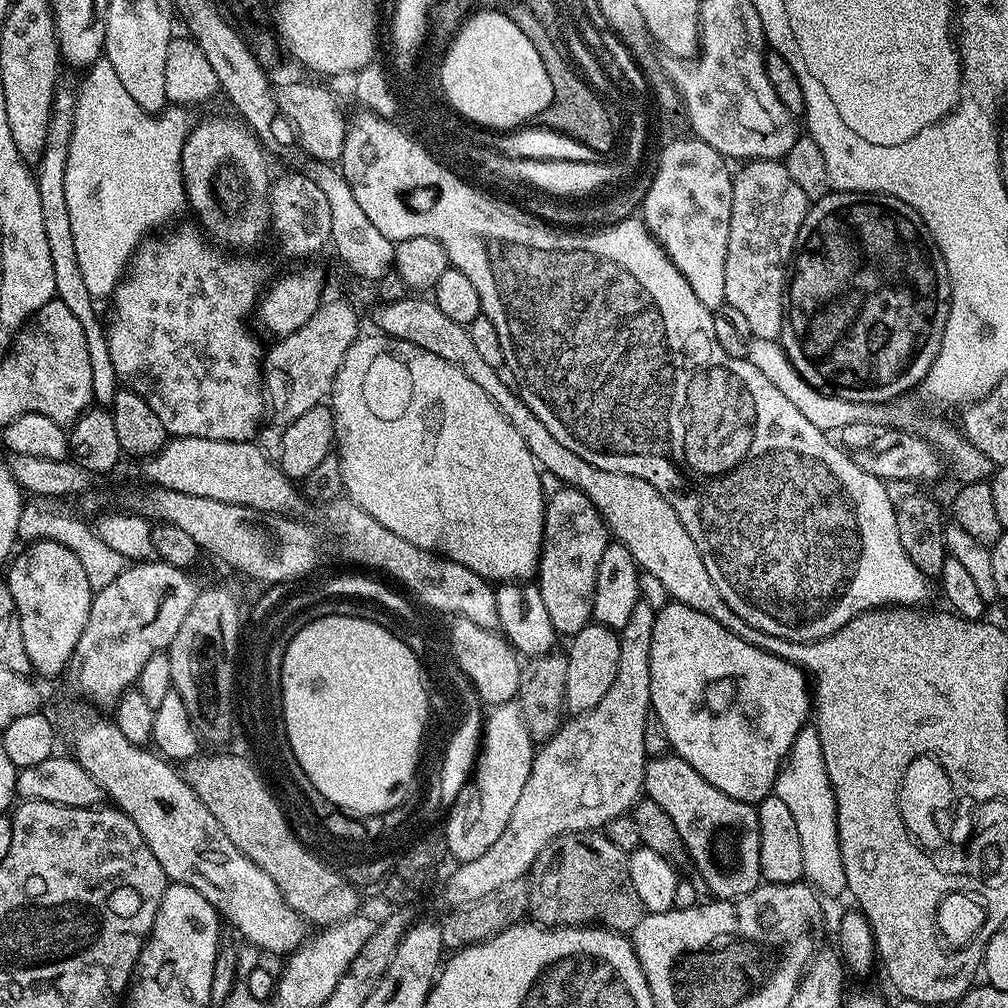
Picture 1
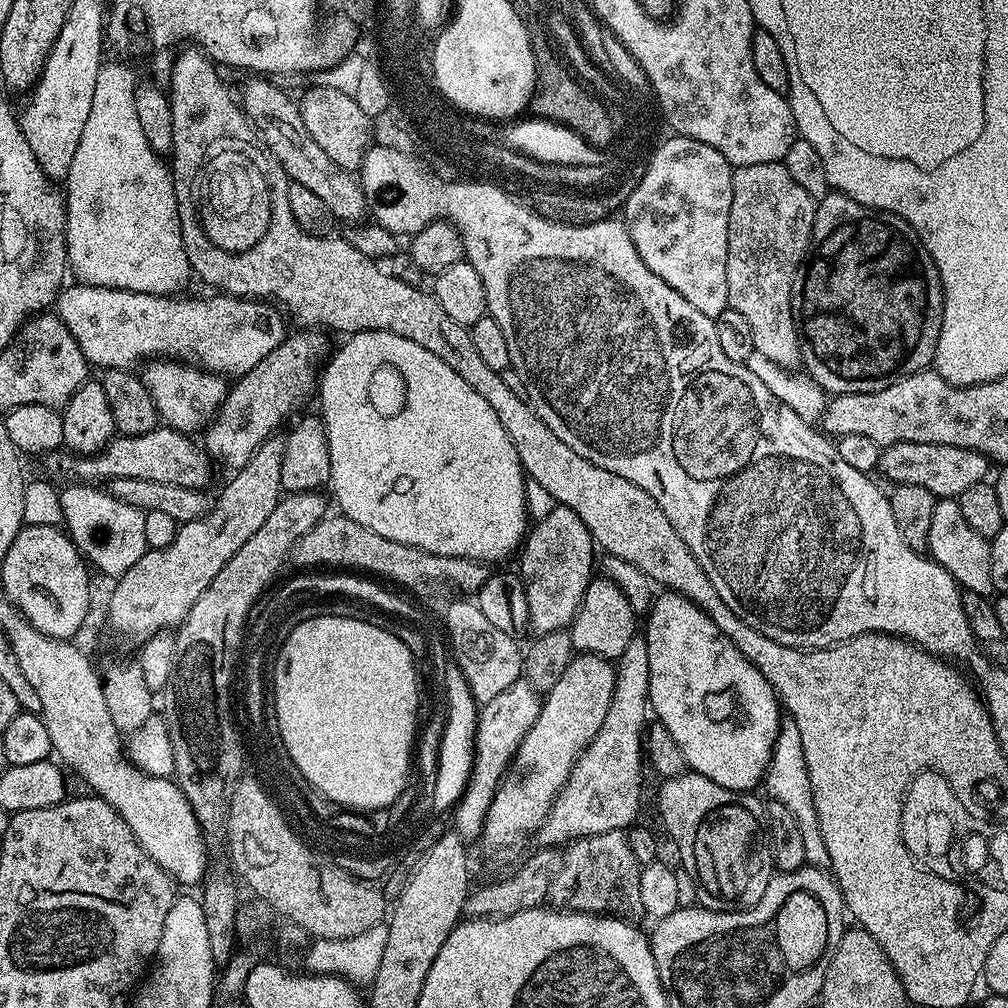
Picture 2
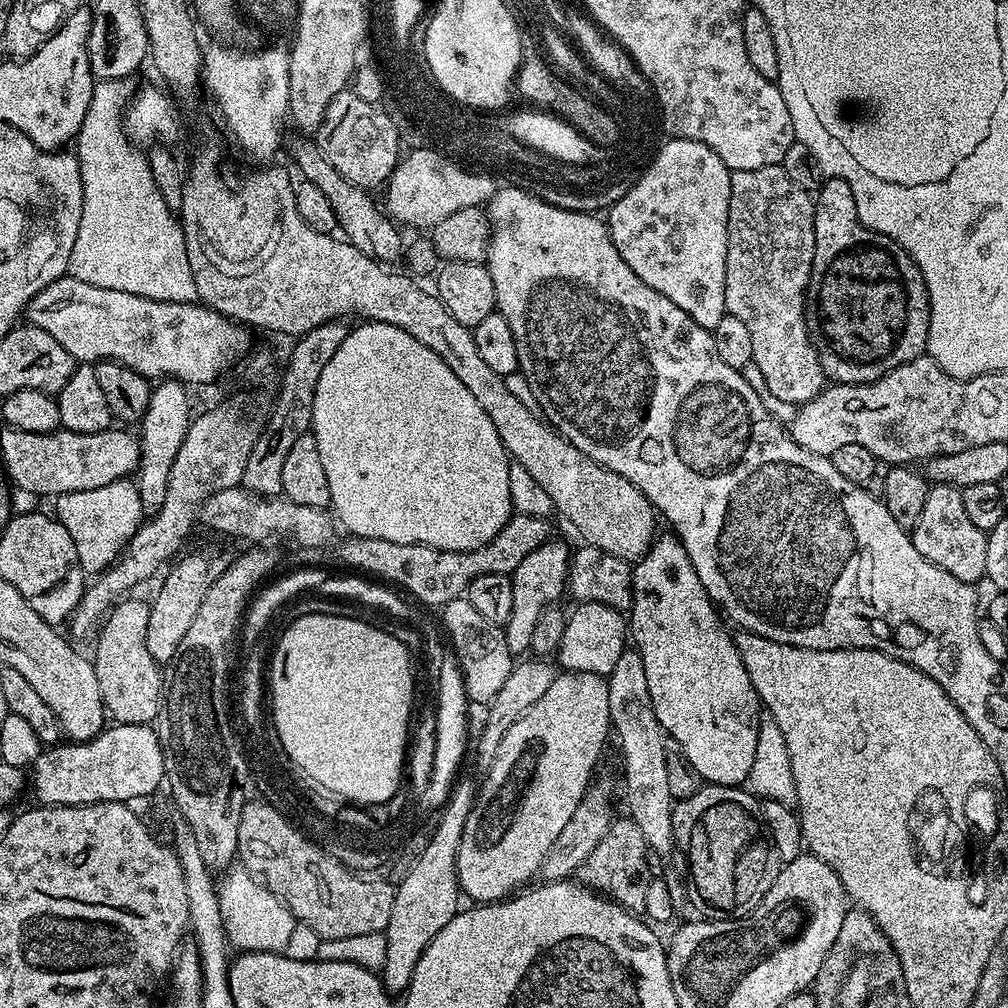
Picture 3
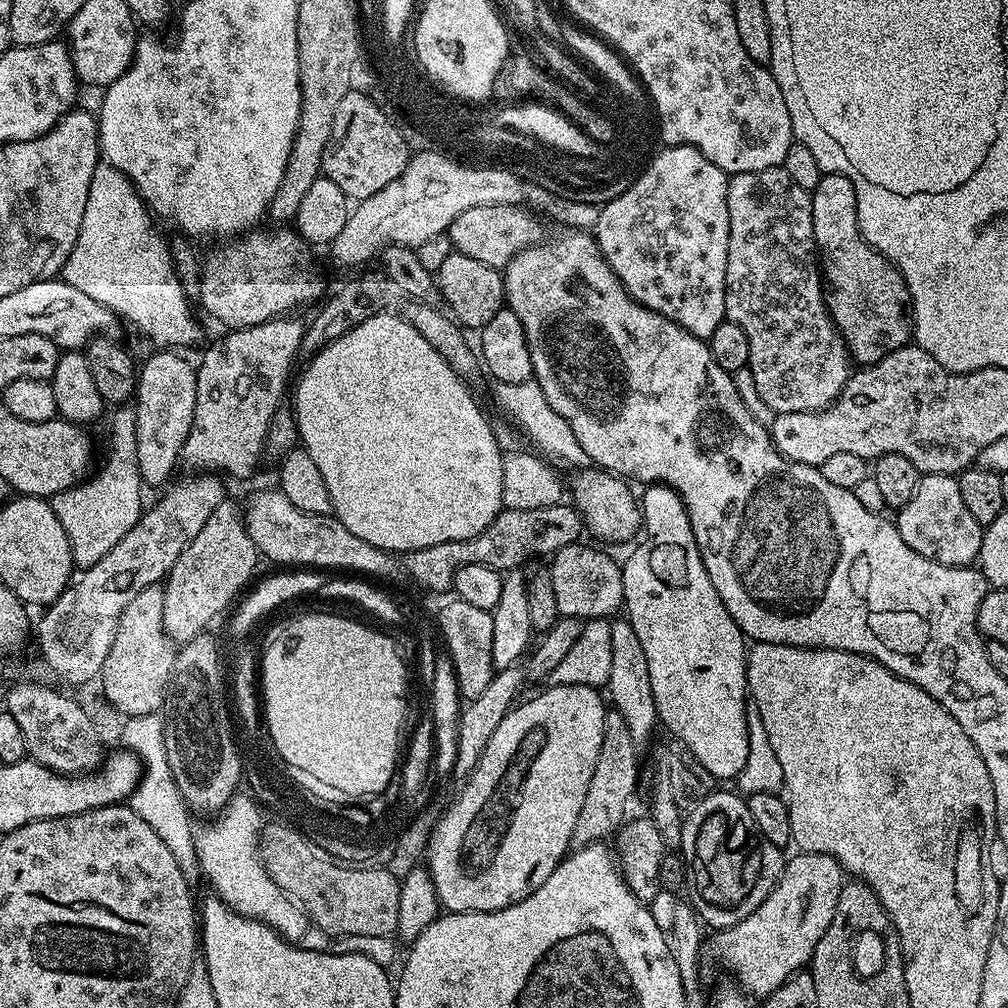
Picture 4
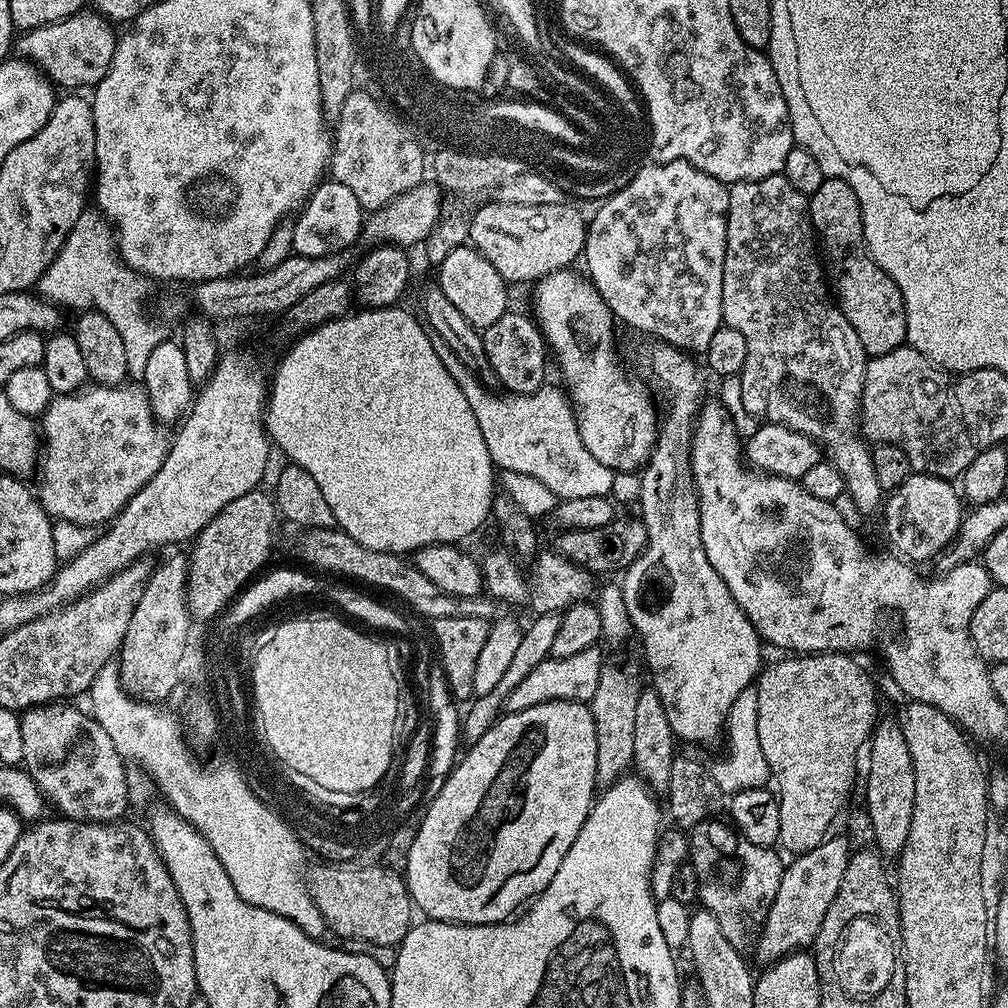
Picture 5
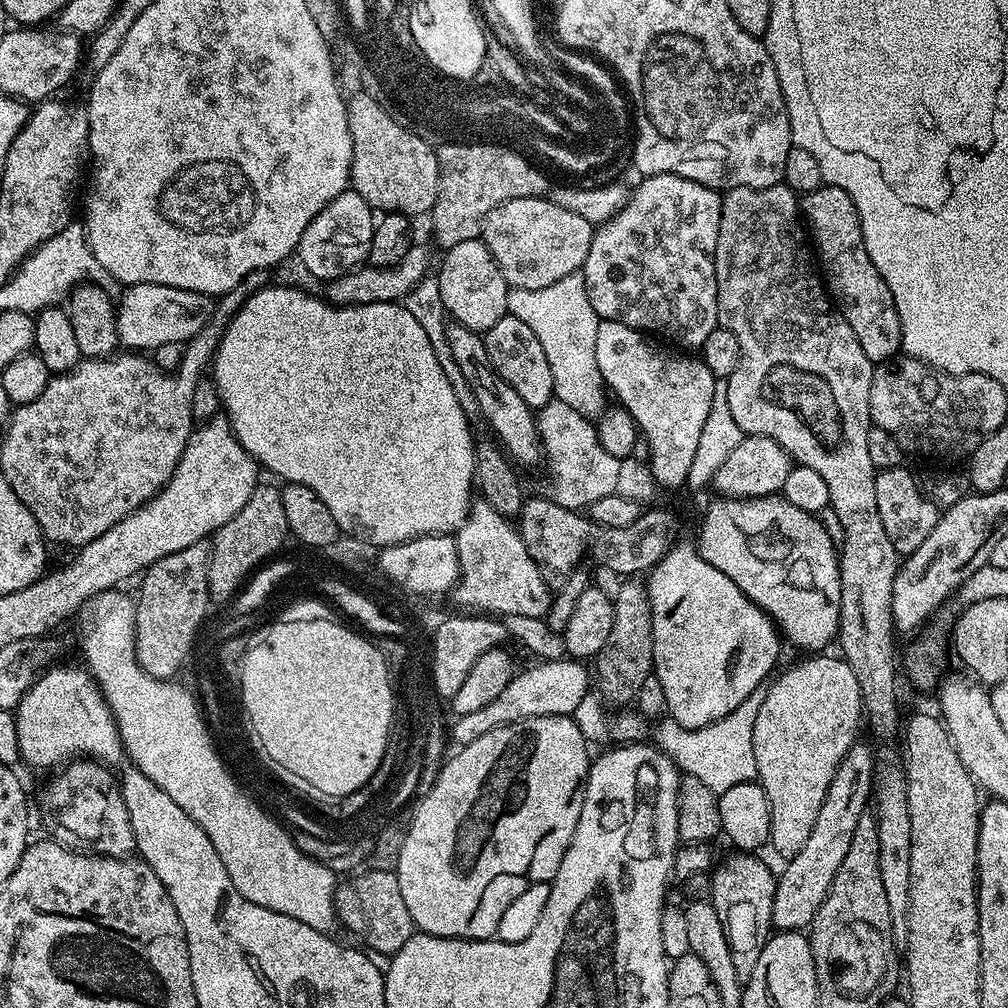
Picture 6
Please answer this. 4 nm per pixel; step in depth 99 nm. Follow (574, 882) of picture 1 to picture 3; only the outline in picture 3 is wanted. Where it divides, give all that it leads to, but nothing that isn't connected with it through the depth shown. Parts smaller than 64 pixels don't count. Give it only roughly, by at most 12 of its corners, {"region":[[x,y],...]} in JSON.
{"region":[[613,819],[579,883],[643,914],[654,879],[646,838]]}

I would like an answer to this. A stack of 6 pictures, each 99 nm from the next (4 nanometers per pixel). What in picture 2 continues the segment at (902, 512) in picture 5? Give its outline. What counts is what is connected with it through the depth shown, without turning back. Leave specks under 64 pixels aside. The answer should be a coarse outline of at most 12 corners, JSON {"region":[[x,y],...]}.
{"region":[[940,498],[927,555],[964,592],[991,597],[992,541]]}

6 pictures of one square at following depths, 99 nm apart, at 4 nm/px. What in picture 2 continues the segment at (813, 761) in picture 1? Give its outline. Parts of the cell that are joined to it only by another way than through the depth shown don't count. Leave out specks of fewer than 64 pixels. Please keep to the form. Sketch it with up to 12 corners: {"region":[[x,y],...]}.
{"region":[[790,718],[780,721],[763,787],[782,802],[813,868],[829,867],[802,750]]}

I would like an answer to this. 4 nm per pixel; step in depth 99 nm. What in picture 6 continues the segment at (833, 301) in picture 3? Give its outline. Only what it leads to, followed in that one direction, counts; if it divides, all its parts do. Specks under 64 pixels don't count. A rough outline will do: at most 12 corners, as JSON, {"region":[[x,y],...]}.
{"region":[[824,184],[800,211],[862,354],[902,348],[890,286],[866,254],[854,198]]}

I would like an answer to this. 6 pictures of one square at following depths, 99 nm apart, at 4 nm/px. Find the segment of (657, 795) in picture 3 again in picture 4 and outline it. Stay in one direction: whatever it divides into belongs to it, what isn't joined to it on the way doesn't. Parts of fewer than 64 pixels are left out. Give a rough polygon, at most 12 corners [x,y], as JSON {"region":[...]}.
{"region":[[611,621],[606,690],[632,740],[658,726],[650,670],[634,628]]}

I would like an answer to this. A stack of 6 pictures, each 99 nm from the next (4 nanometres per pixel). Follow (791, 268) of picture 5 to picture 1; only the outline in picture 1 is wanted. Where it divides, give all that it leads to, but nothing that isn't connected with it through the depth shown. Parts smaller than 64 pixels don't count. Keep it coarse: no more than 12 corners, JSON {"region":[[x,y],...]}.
{"region":[[780,160],[732,178],[724,302],[784,325],[810,202]]}

